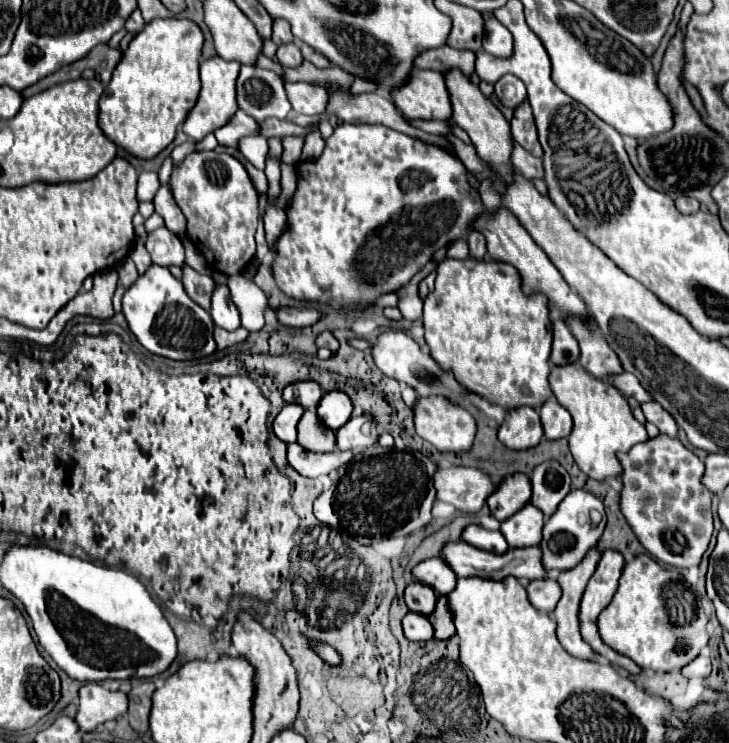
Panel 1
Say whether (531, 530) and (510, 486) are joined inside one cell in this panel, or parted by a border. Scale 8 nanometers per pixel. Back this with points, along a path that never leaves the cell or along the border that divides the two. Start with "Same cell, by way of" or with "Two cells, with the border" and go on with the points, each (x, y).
Two cells, with the border (501, 522), (506, 521), (507, 519), (509, 519), (509, 517), (515, 515), (517, 511), (520, 511), (528, 502), (530, 502)

